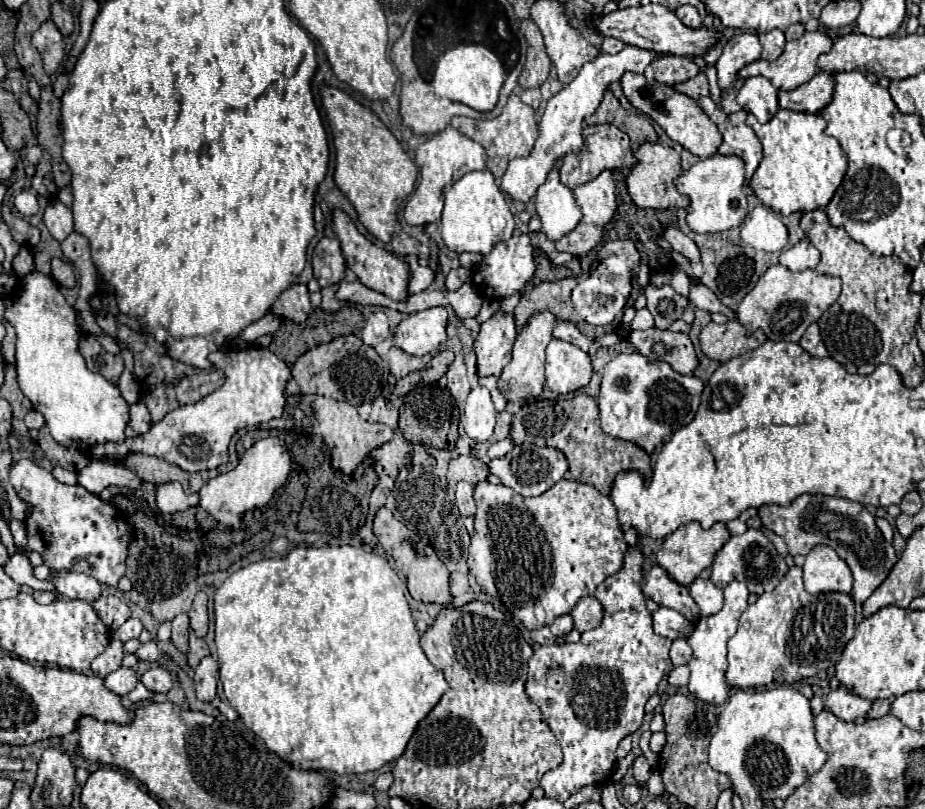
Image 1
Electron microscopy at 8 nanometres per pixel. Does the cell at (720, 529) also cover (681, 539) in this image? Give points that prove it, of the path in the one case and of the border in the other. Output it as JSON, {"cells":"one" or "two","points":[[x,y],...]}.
{"cells":"one","points":[[681,541]]}

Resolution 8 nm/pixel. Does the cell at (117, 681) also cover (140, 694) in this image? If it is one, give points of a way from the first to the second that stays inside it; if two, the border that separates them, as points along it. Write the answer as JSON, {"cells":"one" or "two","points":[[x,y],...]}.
{"cells":"two","points":[[128,695],[131,691],[133,691],[133,689],[136,687],[136,684],[138,684],[139,681]]}

